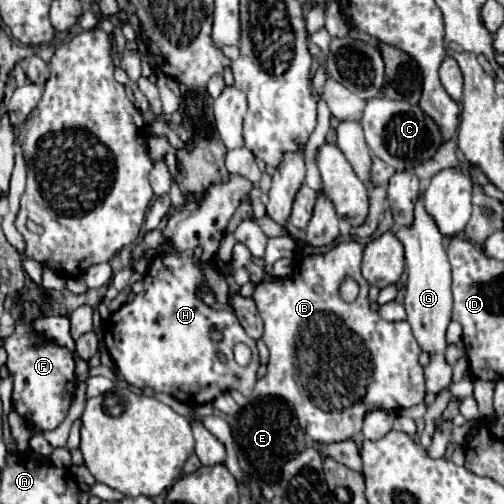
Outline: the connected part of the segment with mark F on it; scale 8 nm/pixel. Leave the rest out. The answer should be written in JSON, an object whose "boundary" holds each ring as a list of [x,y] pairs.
{"boundary":[[[23,303],[23,307],[25,313],[17,321],[15,333],[5,339],[5,351],[9,353],[7,369],[13,377],[13,407],[37,431],[49,431],[59,427],[71,407],[77,385],[75,363],[67,347],[49,343],[41,335],[31,331],[31,319],[41,317],[41,309],[35,303]]]}

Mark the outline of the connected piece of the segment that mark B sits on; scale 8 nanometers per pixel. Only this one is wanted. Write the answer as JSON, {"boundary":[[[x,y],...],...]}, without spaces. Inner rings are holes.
{"boundary":[[[343,241],[343,243],[337,243],[331,251],[327,251],[325,255],[309,255],[309,257],[303,257],[295,269],[295,273],[289,277],[289,279],[279,279],[275,283],[259,283],[255,287],[255,293],[253,293],[253,299],[257,303],[257,309],[263,317],[263,323],[265,323],[265,333],[263,333],[263,341],[265,345],[269,347],[269,363],[267,363],[267,375],[263,379],[257,381],[255,385],[255,391],[253,391],[253,397],[263,397],[263,395],[275,395],[275,397],[283,397],[285,401],[289,401],[297,413],[297,419],[301,419],[301,427],[307,435],[311,435],[313,441],[317,443],[335,443],[335,441],[345,441],[345,439],[351,439],[355,437],[359,431],[361,431],[361,425],[363,425],[363,417],[367,411],[373,411],[373,409],[385,409],[385,411],[393,411],[393,409],[403,409],[403,407],[413,407],[413,405],[419,405],[423,403],[423,397],[425,397],[425,381],[423,381],[423,367],[417,363],[417,357],[421,353],[421,349],[417,347],[417,341],[413,339],[413,333],[411,333],[411,327],[407,321],[399,321],[399,323],[389,323],[385,319],[379,317],[377,311],[371,311],[369,307],[369,301],[367,301],[367,291],[369,291],[369,285],[365,283],[365,279],[361,277],[361,271],[359,271],[359,265],[361,265],[361,255],[363,255],[363,245],[359,245],[357,241]],[[345,277],[351,277],[359,283],[361,291],[359,291],[359,297],[353,301],[353,303],[345,303],[339,295],[339,289],[341,289],[341,283],[345,281]]]}

